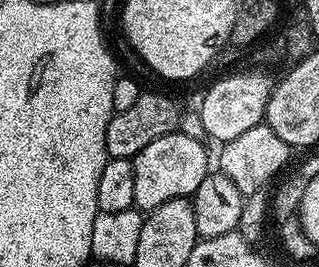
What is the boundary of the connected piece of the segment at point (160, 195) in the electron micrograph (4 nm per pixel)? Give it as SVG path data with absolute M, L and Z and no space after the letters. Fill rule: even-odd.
M177 130L162 138L154 138L150 146L146 146L135 156L132 160L134 205L141 213L153 212L155 208L171 200L191 198L198 186L202 186L202 178L208 176L210 165L208 152L204 149L205 141L200 140L187 136L184 130Z

